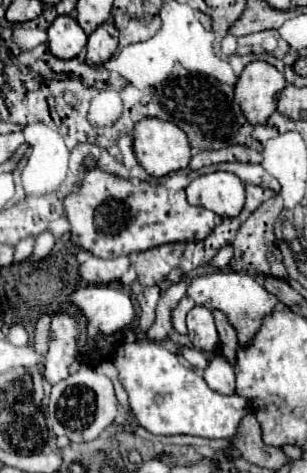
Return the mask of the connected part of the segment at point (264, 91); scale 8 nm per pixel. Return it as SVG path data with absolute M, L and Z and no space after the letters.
M255 60L243 68L235 84L235 102L251 124L261 124L277 110L277 98L285 86L283 72L269 62Z

